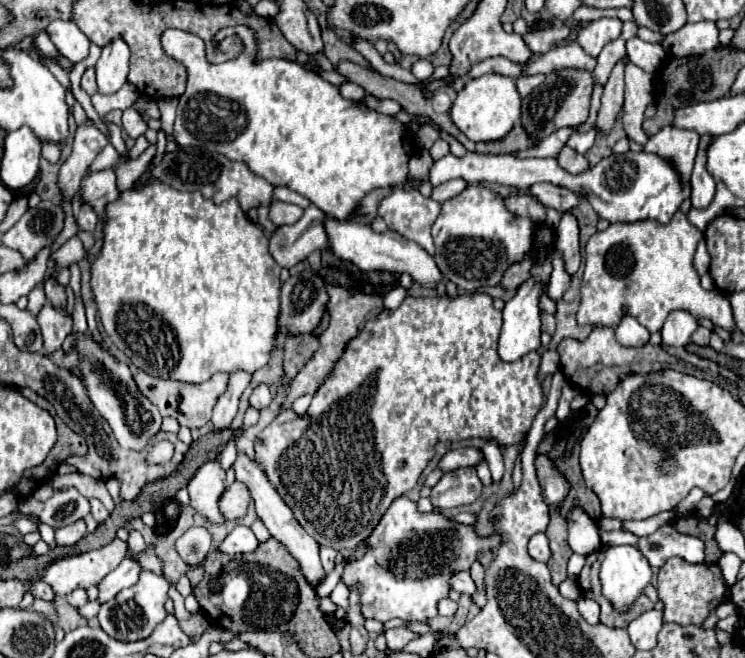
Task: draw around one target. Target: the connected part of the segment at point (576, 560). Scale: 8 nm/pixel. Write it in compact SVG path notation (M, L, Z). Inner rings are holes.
M574 554L572 558L570 558L570 562L568 562L568 578L570 580L576 580L578 578L578 574L580 574L580 570L582 570L582 566L584 566L584 556L580 556L580 554Z

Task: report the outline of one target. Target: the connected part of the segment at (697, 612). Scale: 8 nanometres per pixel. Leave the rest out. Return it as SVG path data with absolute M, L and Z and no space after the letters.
M670 558L658 574L658 596L664 602L664 622L702 626L704 620L728 598L728 586L717 563L690 564L682 558Z

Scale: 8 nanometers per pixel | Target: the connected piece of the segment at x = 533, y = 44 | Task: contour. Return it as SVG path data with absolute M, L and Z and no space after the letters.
M552 24L552 28L530 30L522 38L534 54L544 54L552 50L556 44L564 44L568 34L570 34L570 28L566 24Z

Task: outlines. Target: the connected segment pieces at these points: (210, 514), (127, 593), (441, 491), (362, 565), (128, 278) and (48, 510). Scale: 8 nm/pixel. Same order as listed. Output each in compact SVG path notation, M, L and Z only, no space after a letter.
M216 458L212 462L206 462L188 484L190 506L196 508L210 522L224 522L224 516L218 510L218 498L226 490L224 478L226 472L218 466Z
M144 570L140 574L138 584L118 592L112 600L108 600L106 604L100 606L100 612L98 612L100 628L110 638L116 638L120 642L138 642L138 640L150 638L152 632L156 630L156 626L160 622L164 622L164 618L166 618L166 610L164 610L166 600L168 600L168 582L166 582L166 578Z
M460 468L452 470L452 474L444 474L440 482L432 488L432 504L434 508L454 508L462 504L472 504L482 494L482 482L476 474L476 468Z
M400 496L384 512L384 518L380 518L376 530L362 546L368 550L360 560L354 560L352 554L344 556L346 566L342 572L344 584L360 586L362 614L380 622L390 618L424 622L434 618L438 602L448 598L452 574L470 570L482 554L494 552L500 546L500 534L480 536L474 526L458 524L438 510L418 512L416 502Z
M142 176L136 180L136 186L124 190L118 200L110 202L106 206L106 212L102 216L102 250L90 264L90 288L96 300L100 322L106 330L106 334L112 338L112 342L132 360L134 366L144 370L150 376L158 378L172 378L180 382L206 382L216 372L236 372L246 370L254 372L262 366L266 366L270 358L270 350L278 332L278 304L280 304L280 266L274 262L274 258L268 254L268 238L264 232L254 226L248 216L240 210L238 200L230 198L222 204L214 204L210 198L204 198L200 192L178 192L172 186L160 182L158 178L148 178L142 184Z
M68 488L64 492L56 490L48 502L36 502L34 498L26 498L20 502L18 510L22 514L36 514L44 524L56 530L86 518L90 506L88 498L84 498L76 488Z

